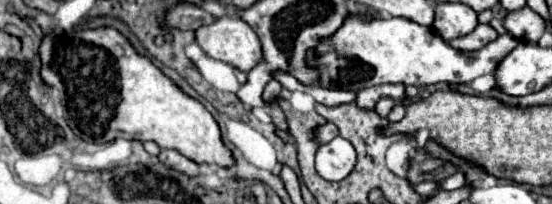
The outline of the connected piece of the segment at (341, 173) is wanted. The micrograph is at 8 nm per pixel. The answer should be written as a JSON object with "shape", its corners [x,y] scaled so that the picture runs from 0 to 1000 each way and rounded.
{"shape":[[[605,672],[598,701],[580,711],[572,750],[572,838],[591,887],[627,877],[645,809],[645,750],[634,691]]]}

